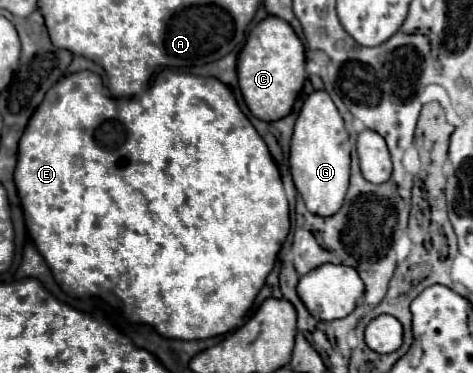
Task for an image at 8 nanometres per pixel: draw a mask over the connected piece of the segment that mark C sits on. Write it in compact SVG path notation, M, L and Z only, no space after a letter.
M268 16L256 24L238 56L238 80L250 112L260 120L280 120L290 114L306 80L306 56L300 38L282 18Z

